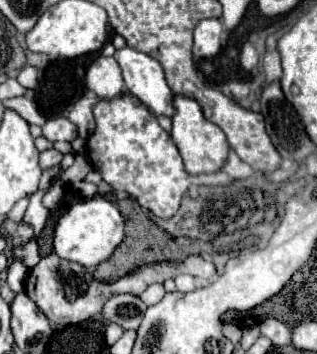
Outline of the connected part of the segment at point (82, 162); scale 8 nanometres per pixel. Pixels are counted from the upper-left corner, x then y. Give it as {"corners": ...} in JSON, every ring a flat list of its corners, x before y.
{"corners":[[76,156,74,164,62,174,62,182,70,184,70,182,78,182,78,180,84,180,84,176,92,170,92,164,88,164,88,158,86,156]]}

